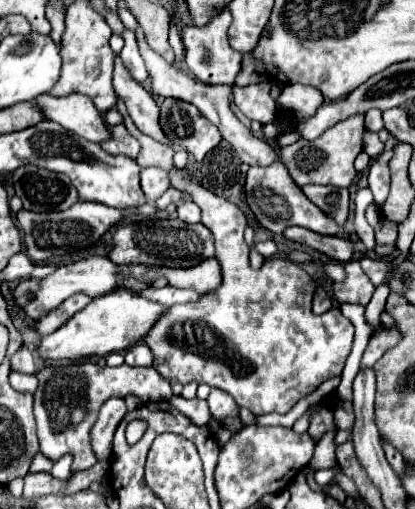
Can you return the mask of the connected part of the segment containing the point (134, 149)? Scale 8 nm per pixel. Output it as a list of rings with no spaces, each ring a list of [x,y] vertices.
[[[124,124],[110,126],[110,132],[112,132],[112,140],[102,142],[102,148],[108,154],[122,154],[122,156],[130,156],[132,160],[136,160],[140,152],[140,142],[134,136],[130,136],[126,126]]]

